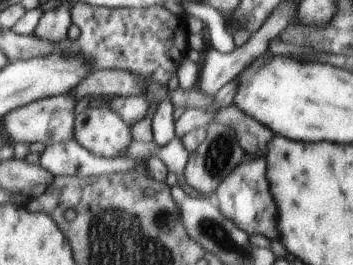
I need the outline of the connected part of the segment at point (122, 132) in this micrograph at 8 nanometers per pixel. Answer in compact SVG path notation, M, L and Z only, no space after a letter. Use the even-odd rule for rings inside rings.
M88 106L74 118L74 136L91 154L108 159L125 154L133 142L131 128L108 106Z

